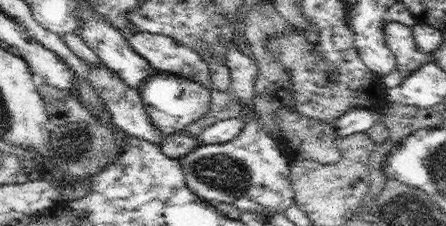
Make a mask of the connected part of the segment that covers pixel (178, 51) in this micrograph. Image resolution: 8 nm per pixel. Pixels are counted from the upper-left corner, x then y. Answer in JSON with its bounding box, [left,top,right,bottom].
[120,30,214,91]

